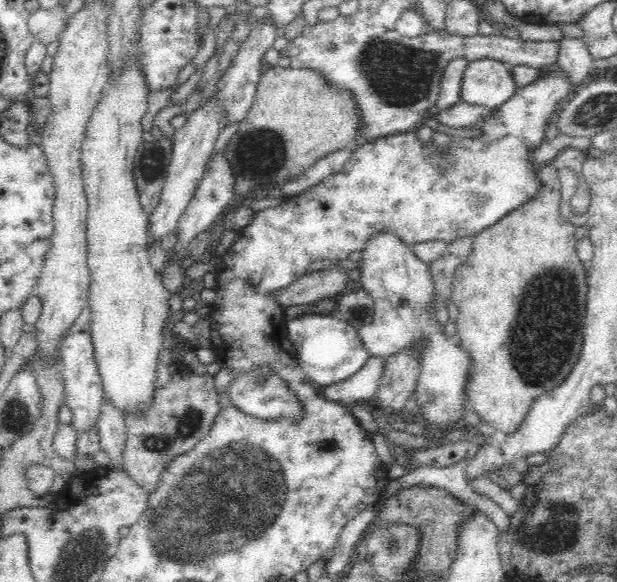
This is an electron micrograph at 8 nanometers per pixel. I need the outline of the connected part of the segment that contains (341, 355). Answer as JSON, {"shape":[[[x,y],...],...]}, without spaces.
{"shape":[[[305,312],[288,320],[289,333],[297,343],[299,366],[305,376],[316,386],[329,386],[355,374],[370,356],[359,333],[349,322],[339,320],[331,314]]]}

